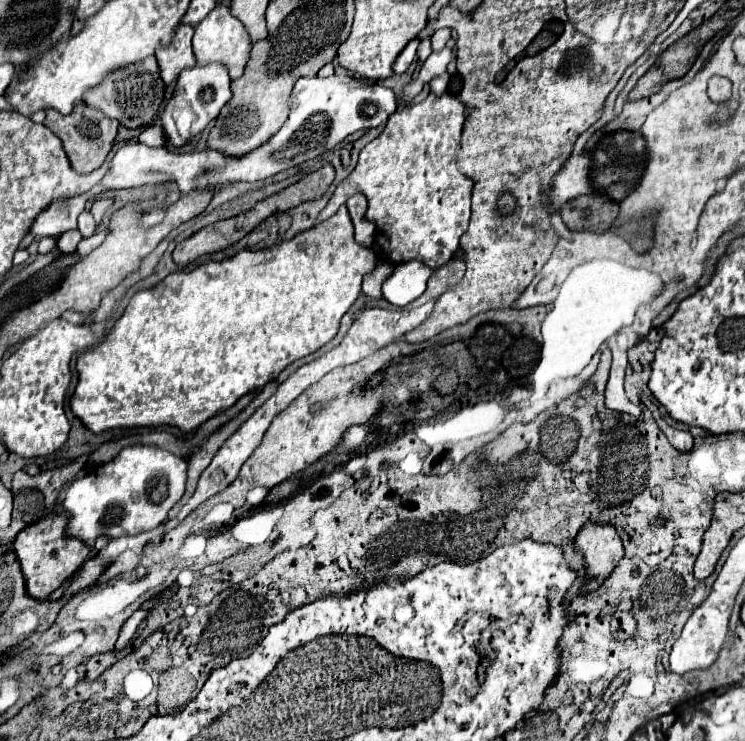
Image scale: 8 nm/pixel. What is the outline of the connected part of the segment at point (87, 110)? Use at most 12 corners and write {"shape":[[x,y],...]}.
{"shape":[[88,105],[70,115],[48,109],[44,125],[70,165],[90,173],[104,163],[120,127]]}

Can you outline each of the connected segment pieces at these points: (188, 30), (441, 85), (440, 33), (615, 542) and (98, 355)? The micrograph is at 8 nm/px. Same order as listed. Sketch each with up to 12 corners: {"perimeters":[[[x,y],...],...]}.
{"perimeters":[[[190,25],[176,29],[172,43],[156,51],[166,85],[196,65]],[[450,73],[430,81],[430,93],[444,93]],[[438,29],[432,35],[432,49],[444,49],[450,29]],[[588,523],[574,541],[584,557],[580,593],[602,585],[624,555],[610,525]],[[346,205],[138,291],[84,351],[92,433],[196,431],[340,329]]]}

